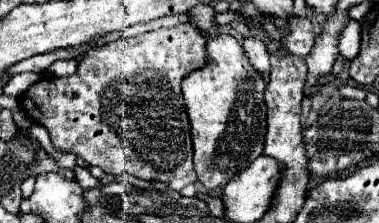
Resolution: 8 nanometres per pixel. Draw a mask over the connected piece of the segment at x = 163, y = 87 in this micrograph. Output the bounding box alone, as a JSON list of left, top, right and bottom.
[21,24,207,192]

